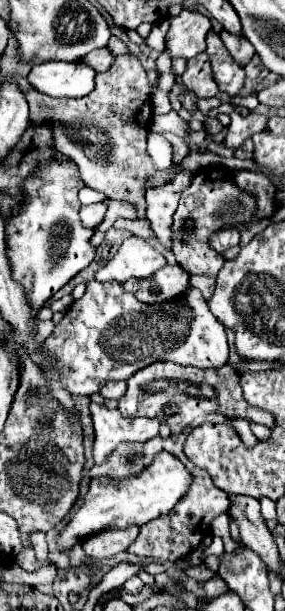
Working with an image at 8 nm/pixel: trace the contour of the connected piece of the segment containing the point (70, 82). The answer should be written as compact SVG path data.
M44 62L28 74L30 84L50 96L82 98L94 90L96 70L78 62Z

